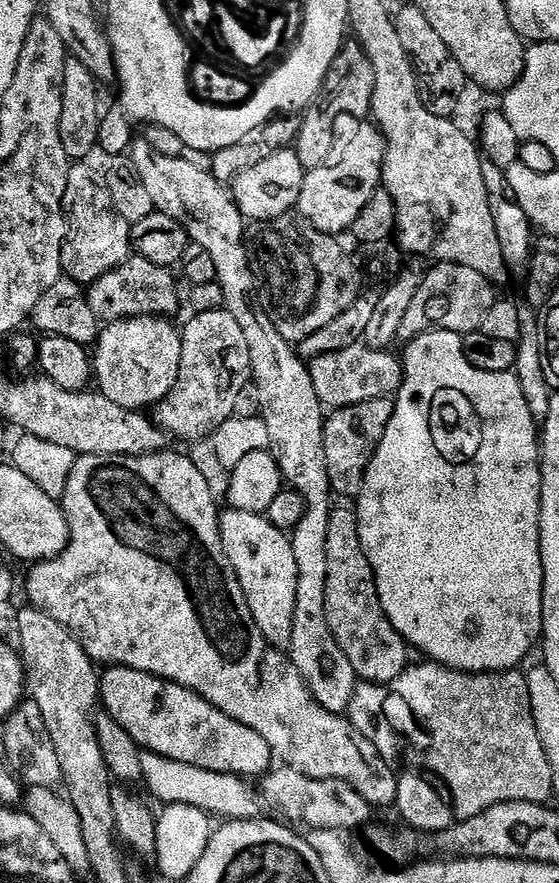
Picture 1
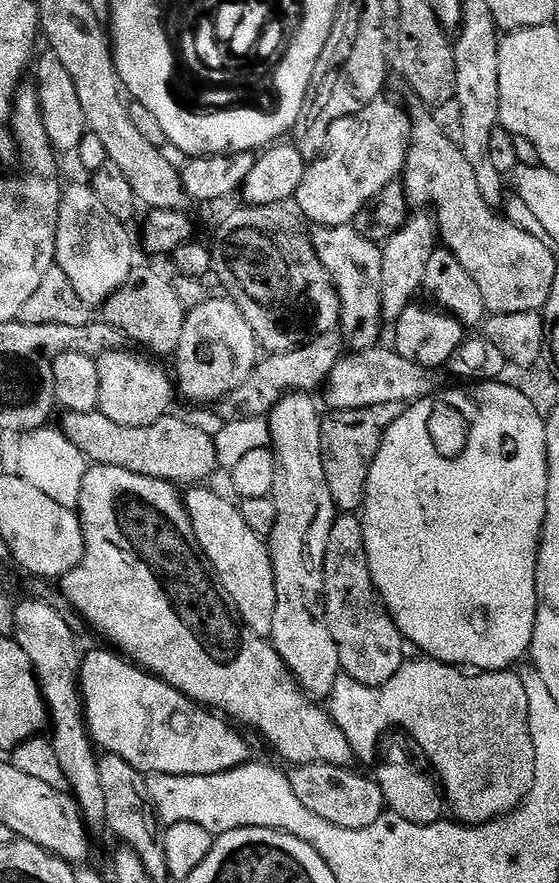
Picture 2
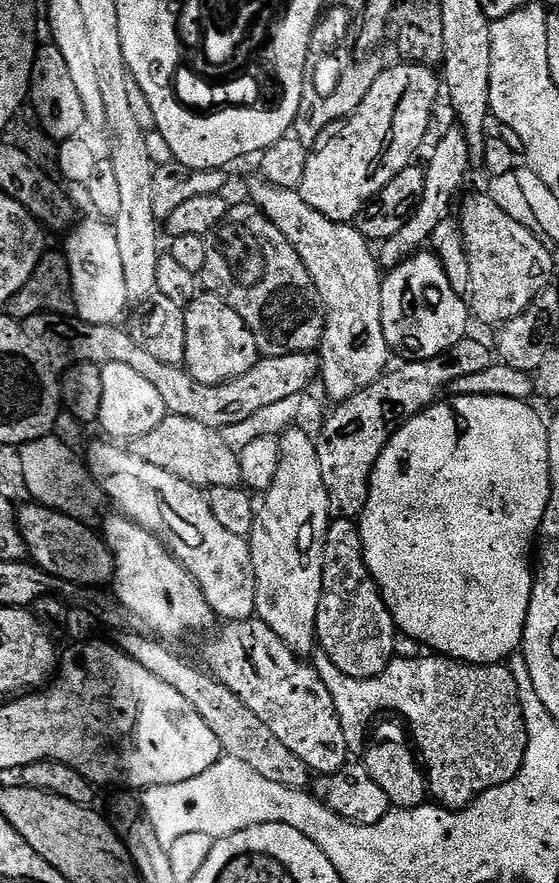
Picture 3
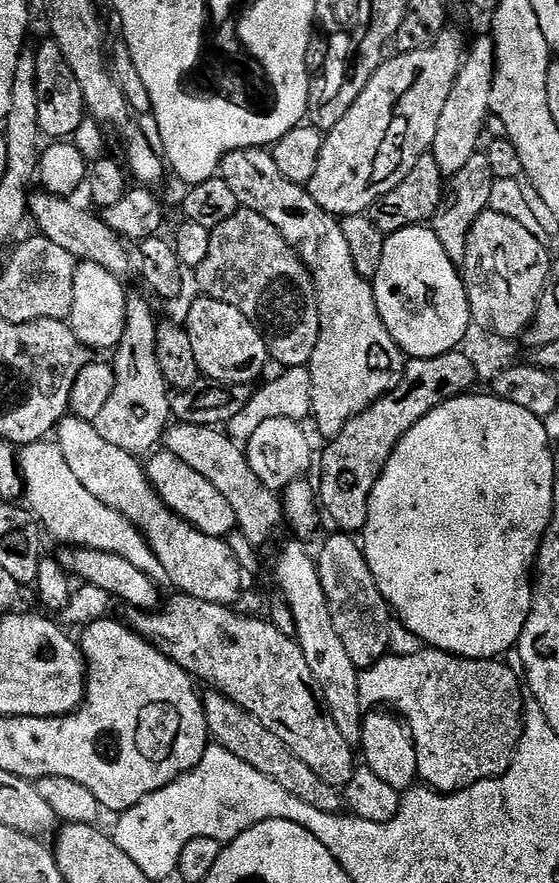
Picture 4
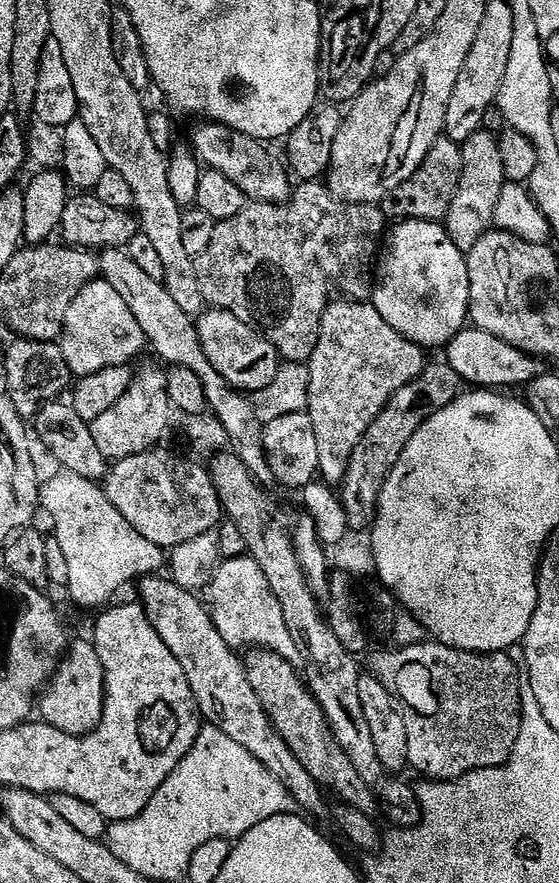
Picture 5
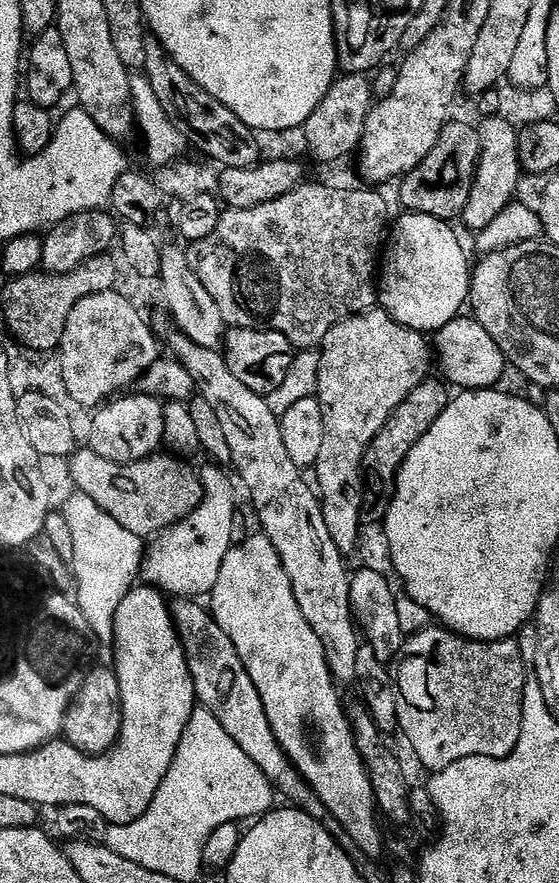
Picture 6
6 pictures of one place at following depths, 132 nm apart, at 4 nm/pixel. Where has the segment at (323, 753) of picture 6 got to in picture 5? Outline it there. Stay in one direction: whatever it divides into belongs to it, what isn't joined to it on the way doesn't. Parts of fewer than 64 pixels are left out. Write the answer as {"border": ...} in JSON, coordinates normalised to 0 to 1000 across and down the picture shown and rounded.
{"border":[[[442,627],[406,634],[379,649],[369,667],[369,680],[383,709],[390,709],[390,718],[397,718],[419,735],[472,735],[496,738],[508,747],[528,749],[533,743],[530,728],[526,723],[519,723],[512,700],[504,700],[504,686],[497,686],[497,677],[490,677],[490,668],[483,668],[483,659],[476,659],[469,641]]]}

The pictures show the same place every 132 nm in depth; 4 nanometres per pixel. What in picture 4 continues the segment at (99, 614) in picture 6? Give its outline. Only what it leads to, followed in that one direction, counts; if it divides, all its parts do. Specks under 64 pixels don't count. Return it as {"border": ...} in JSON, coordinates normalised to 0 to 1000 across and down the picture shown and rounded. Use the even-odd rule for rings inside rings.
{"border":[[[73,501],[41,504],[32,512],[32,529],[47,549],[47,562],[50,557],[52,564],[57,565],[55,579],[70,582],[73,595],[84,601],[88,598],[109,612],[106,614],[109,617],[211,627],[240,636],[240,641],[247,641],[247,646],[254,646],[263,652],[299,653],[297,641],[290,641],[290,636],[267,618],[263,609],[211,578],[190,573],[190,569],[175,569],[175,564],[168,564],[168,559],[161,559],[161,555],[154,555],[154,550],[140,546],[132,532],[125,532],[118,519],[107,515],[106,502]],[[72,525],[95,525],[100,535],[84,535]]]}

